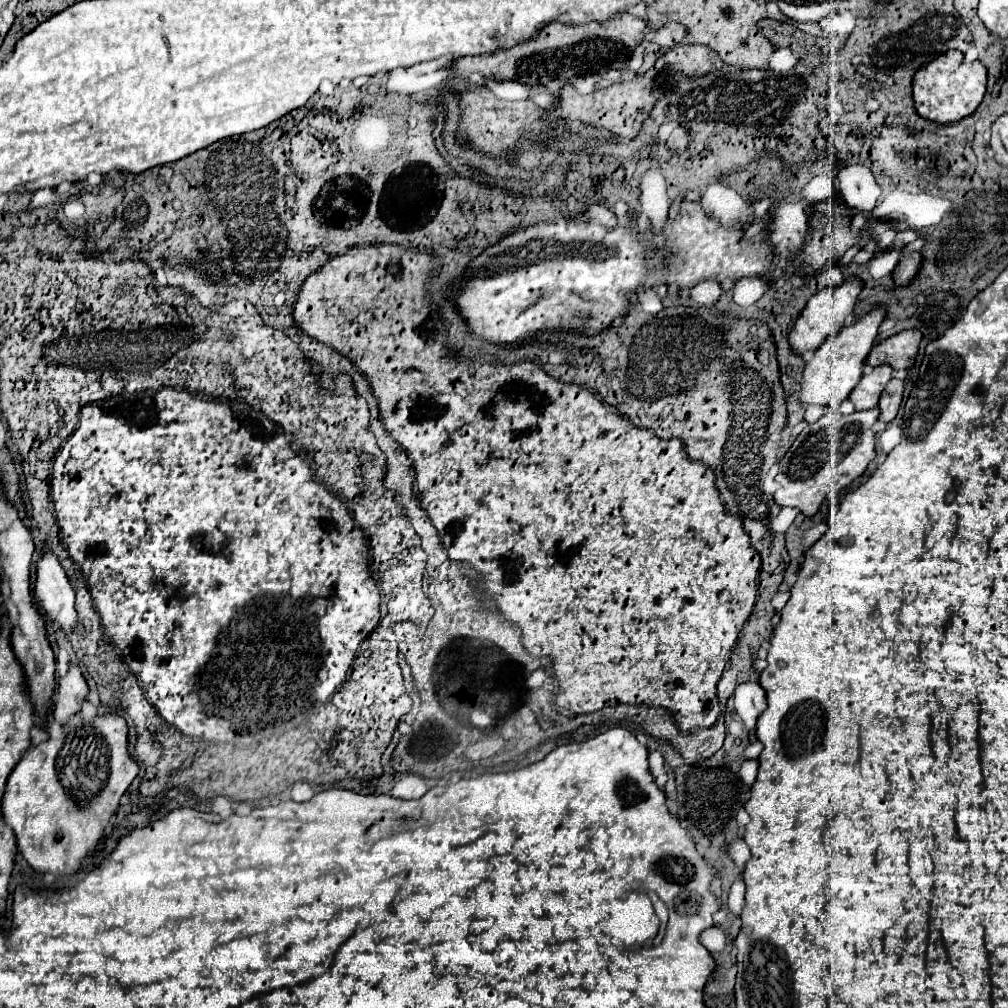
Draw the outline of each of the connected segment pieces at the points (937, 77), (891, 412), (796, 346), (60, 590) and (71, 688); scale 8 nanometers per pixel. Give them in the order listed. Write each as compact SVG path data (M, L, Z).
M948 50L924 68L920 68L912 82L914 88L914 106L916 112L932 122L948 124L970 116L986 92L986 68L976 62L966 62L964 54L958 50Z
M892 378L886 384L886 388L884 388L882 396L880 396L880 404L878 404L882 422L890 422L898 414L898 408L902 404L902 394L904 394L904 380Z
M856 276L846 278L840 286L824 288L824 290L816 292L808 300L806 308L802 310L802 314L798 316L798 320L796 320L796 324L794 324L792 332L790 332L790 346L792 346L792 350L796 354L806 354L810 350L816 350L828 336L836 334L844 326L846 316L854 310L854 304L856 304L860 292L862 292L862 280L856 278Z
M44 554L38 562L38 580L34 586L38 608L42 608L44 620L50 620L66 636L70 636L78 624L74 608L74 590L58 564L56 556Z
M70 666L70 672L60 678L58 694L54 694L54 710L52 716L58 724L66 724L70 716L82 712L82 704L88 696L88 684L78 666Z

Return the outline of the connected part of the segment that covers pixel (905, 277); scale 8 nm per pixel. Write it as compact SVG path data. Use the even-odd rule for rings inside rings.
M904 252L900 256L900 262L894 268L894 282L898 286L910 284L910 280L916 276L916 272L920 268L920 262L922 262L920 252Z

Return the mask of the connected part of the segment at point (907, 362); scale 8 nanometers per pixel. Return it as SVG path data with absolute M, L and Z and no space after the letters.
M902 330L880 344L874 346L874 350L868 356L870 366L880 366L880 364L890 364L894 370L900 368L912 368L918 348L920 348L922 332L920 330Z

